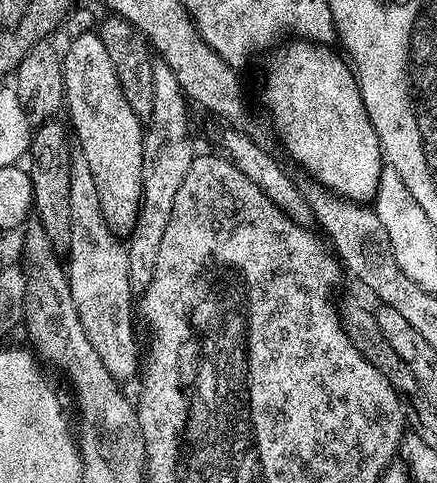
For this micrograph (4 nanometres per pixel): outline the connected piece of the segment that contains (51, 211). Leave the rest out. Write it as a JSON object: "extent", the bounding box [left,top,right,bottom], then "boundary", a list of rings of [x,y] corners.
{"extent":[28,120,72,251],"boundary":[[[49,120],[41,123],[32,133],[29,146],[28,171],[31,176],[31,187],[34,188],[33,209],[37,221],[47,234],[47,238],[59,251],[67,251],[70,242],[70,162],[72,144],[67,127],[59,121]]]}

